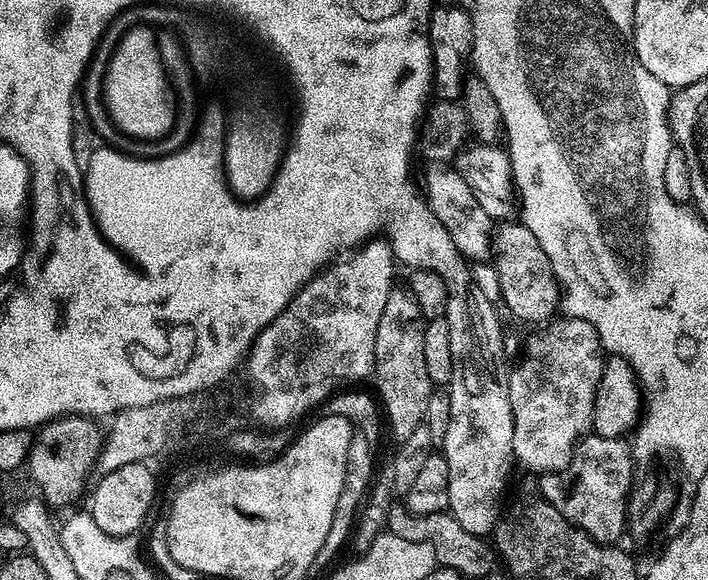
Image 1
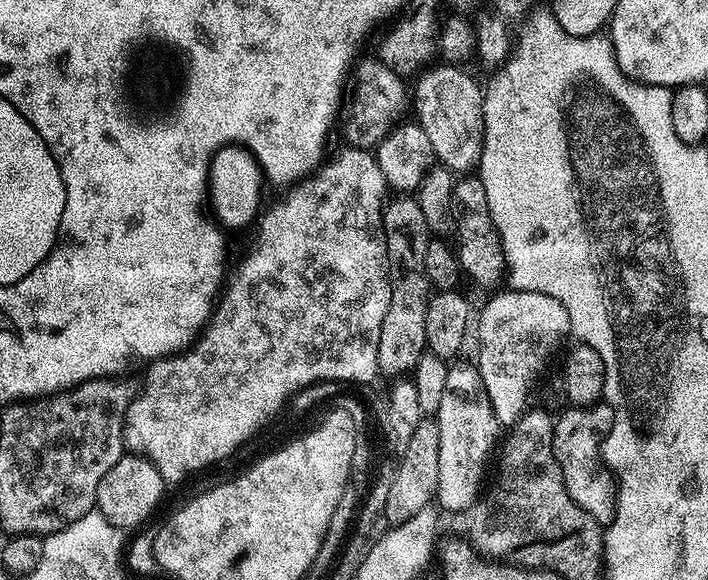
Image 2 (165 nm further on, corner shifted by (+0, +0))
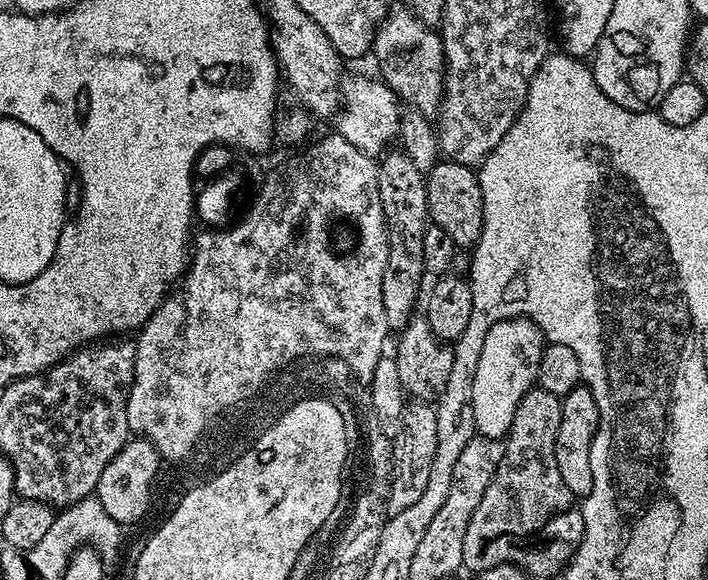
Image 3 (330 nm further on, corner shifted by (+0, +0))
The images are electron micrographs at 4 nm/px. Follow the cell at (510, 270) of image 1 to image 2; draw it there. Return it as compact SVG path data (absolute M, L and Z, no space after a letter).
M468 174L457 179L452 185L452 198L455 215L454 240L460 243L460 271L474 283L481 284L484 288L492 288L506 276L504 245L500 243L500 236L492 224L492 216L488 213L488 203L479 175Z

